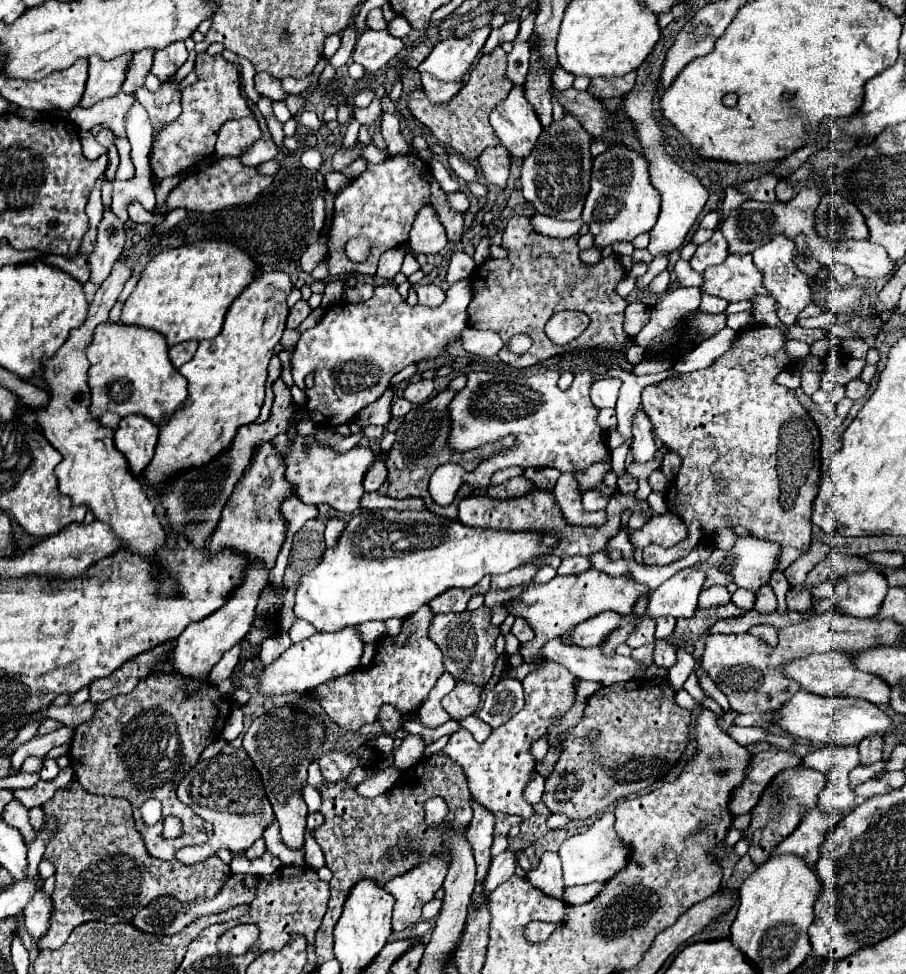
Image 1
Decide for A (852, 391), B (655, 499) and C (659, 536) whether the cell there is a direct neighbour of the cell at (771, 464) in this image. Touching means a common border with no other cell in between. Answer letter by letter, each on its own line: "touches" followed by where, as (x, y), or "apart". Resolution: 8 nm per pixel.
A: apart
B: touches (666, 502)
C: touches (678, 541)

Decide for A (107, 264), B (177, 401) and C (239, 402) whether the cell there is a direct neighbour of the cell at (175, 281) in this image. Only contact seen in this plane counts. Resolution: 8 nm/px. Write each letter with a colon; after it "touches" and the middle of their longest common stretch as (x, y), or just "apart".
A: apart
B: touches (147, 328)
C: touches (227, 310)

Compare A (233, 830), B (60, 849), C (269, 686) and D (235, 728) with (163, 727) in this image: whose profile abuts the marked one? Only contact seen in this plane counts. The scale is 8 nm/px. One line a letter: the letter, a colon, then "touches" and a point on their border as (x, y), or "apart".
A: touches (193, 811)
B: touches (132, 816)
C: apart
D: touches (226, 719)

